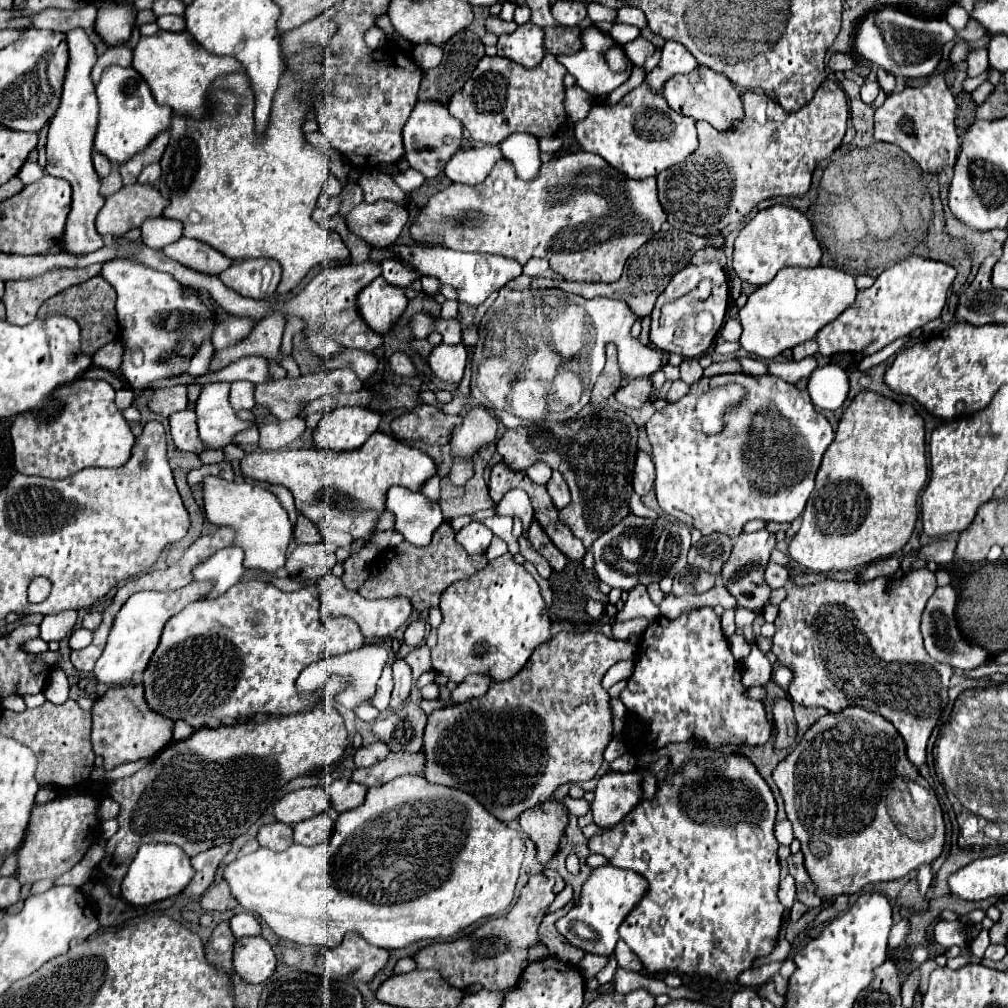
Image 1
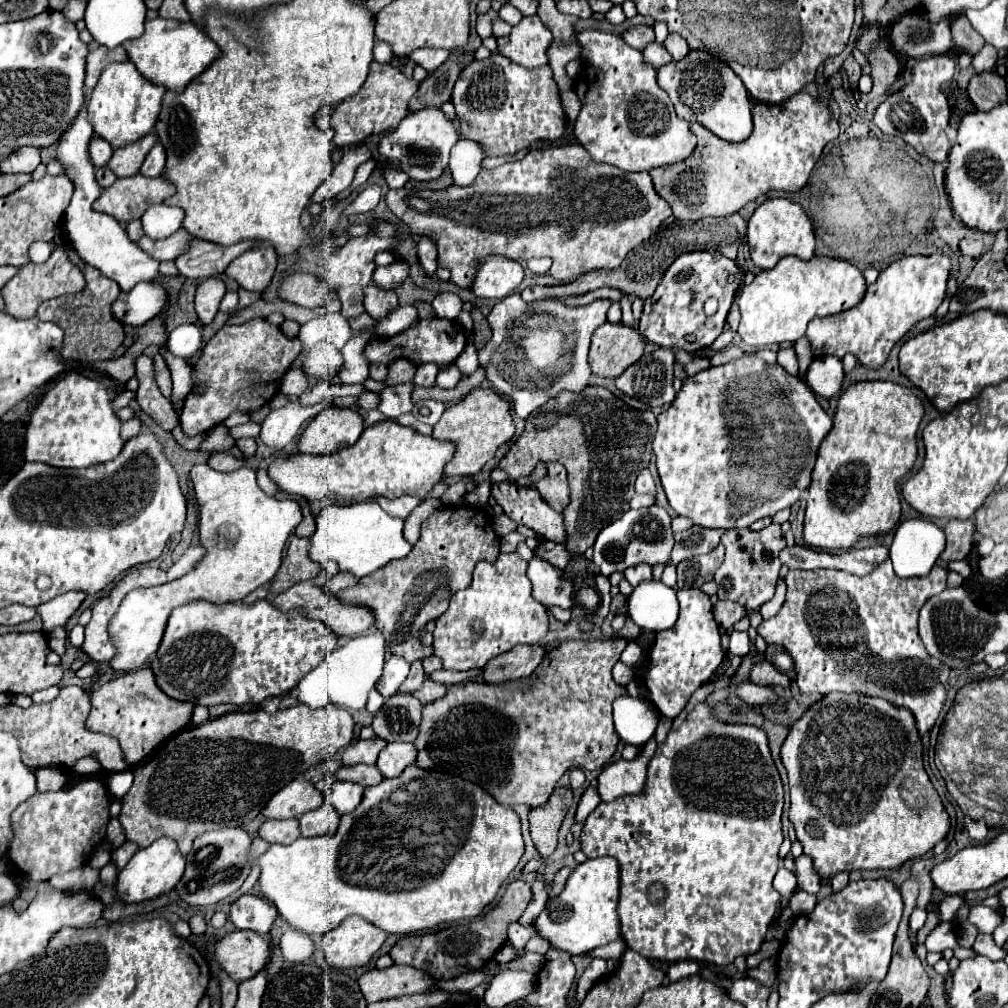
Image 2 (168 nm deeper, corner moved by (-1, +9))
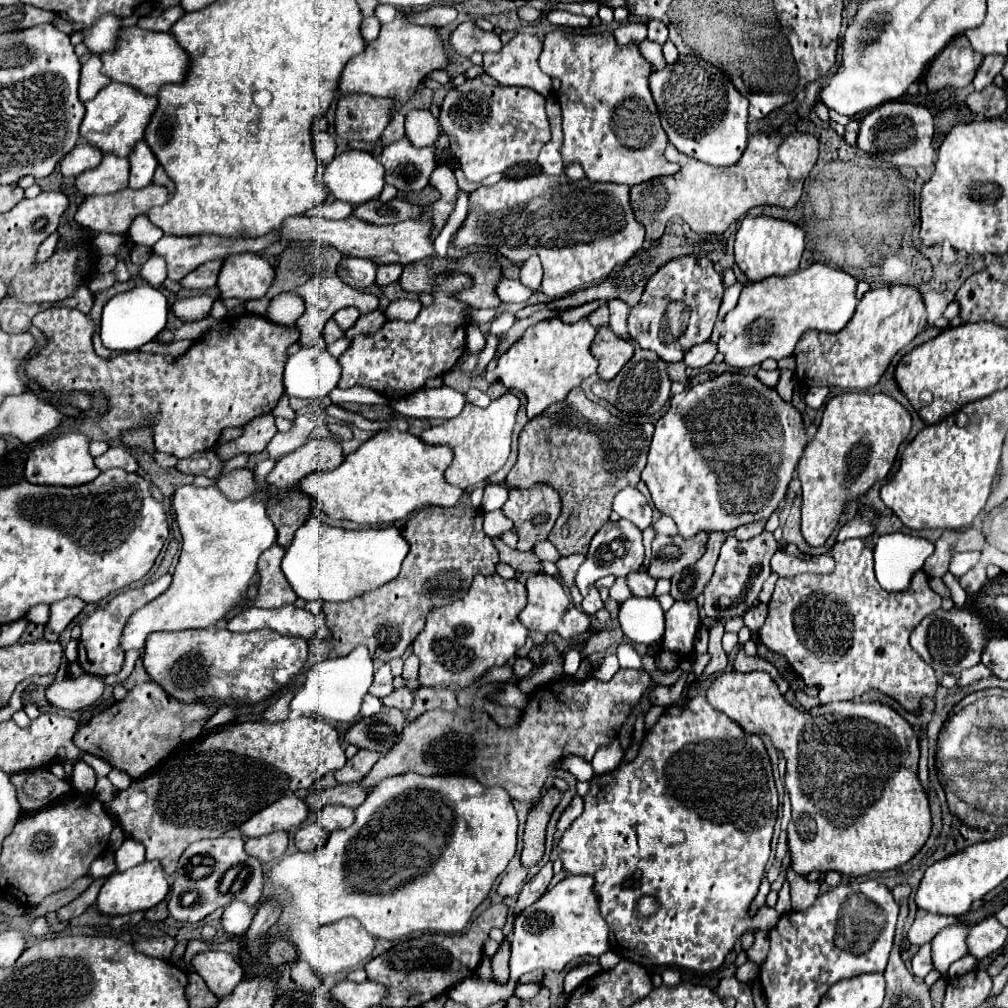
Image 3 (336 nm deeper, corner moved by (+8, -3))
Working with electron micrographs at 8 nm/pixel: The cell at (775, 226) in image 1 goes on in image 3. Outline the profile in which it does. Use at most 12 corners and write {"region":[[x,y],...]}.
{"region":[[745,216],[735,262],[749,280],[799,268],[805,232]]}

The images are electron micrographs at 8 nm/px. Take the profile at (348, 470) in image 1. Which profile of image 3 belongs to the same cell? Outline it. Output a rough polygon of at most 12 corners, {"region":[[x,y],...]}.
{"region":[[385,428],[297,490],[387,526],[455,506],[453,452]]}

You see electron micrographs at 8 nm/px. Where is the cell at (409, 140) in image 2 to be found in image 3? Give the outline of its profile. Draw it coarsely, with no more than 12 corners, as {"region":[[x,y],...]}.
{"region":[[407,136],[379,154],[385,184],[423,190],[437,168],[435,148]]}

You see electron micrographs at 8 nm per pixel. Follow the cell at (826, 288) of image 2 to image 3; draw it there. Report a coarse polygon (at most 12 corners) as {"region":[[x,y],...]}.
{"region":[[827,264],[743,286],[719,352],[737,370],[839,332],[857,278]]}

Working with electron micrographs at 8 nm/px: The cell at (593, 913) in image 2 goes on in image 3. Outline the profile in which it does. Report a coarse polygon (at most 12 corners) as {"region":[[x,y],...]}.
{"region":[[567,876],[525,908],[511,936],[521,974],[561,972],[609,950],[595,880]]}

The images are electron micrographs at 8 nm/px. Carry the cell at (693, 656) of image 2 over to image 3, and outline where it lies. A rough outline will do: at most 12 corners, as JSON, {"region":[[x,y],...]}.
{"region":[[695,600],[667,612],[661,648],[691,660],[699,630]]}

